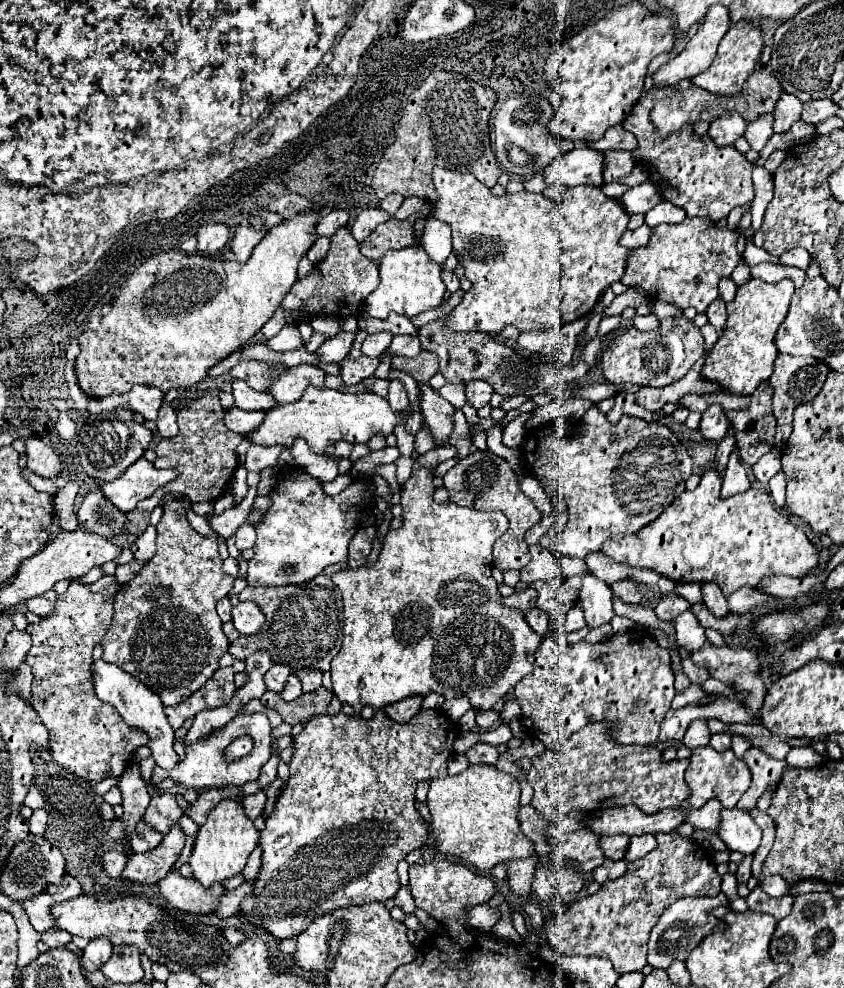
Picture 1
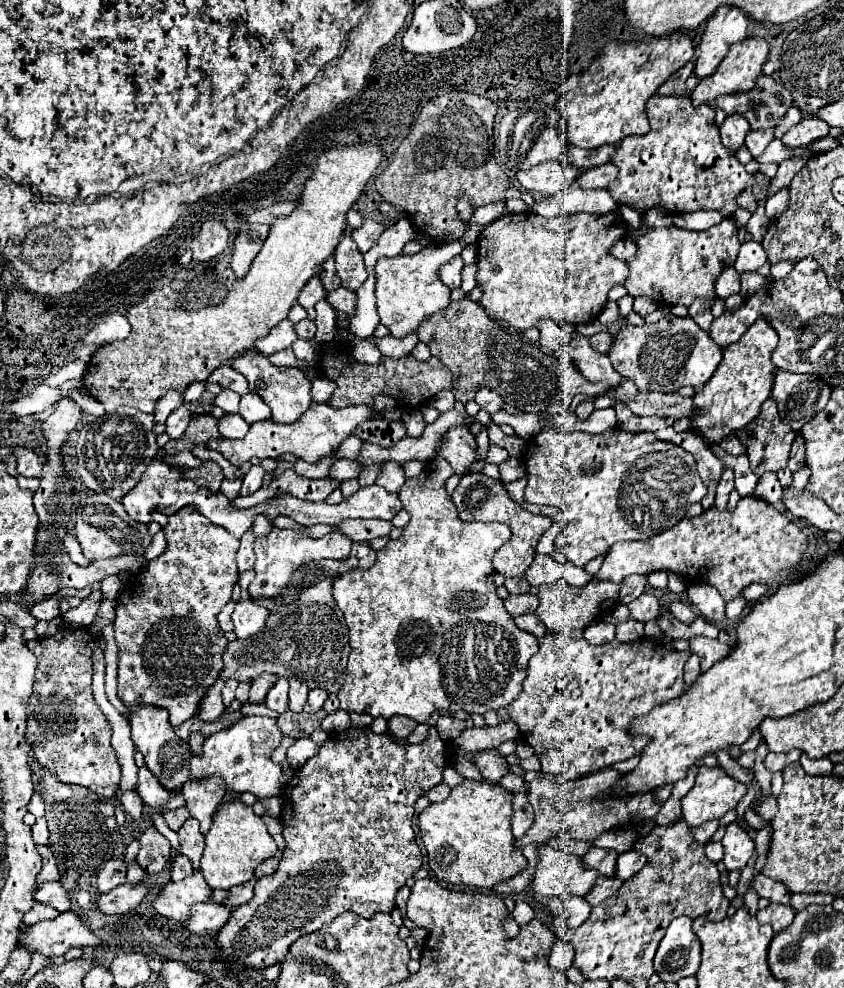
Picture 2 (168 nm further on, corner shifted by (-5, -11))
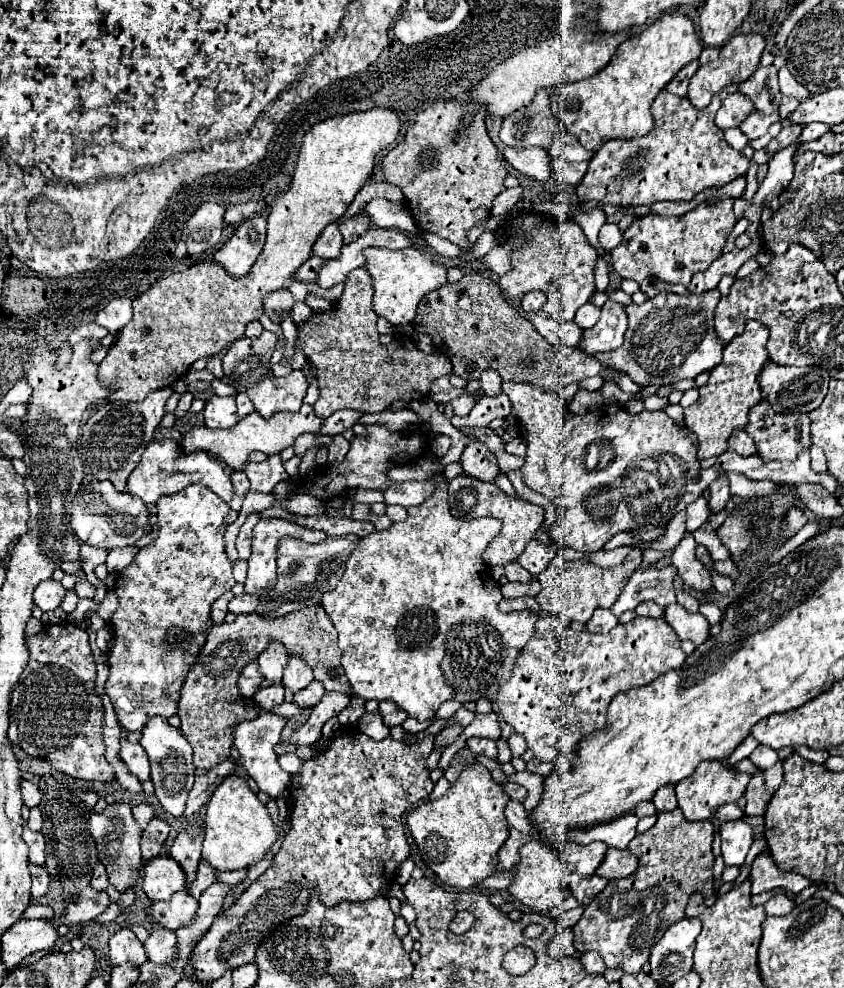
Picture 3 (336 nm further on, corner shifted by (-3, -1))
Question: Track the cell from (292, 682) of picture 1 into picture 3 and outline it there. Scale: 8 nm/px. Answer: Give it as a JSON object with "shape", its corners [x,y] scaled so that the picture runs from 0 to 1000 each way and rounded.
{"shape":[[[345,665],[335,681],[335,695],[352,701],[361,697],[368,689],[371,689],[371,679],[364,675],[364,671],[354,665]]]}

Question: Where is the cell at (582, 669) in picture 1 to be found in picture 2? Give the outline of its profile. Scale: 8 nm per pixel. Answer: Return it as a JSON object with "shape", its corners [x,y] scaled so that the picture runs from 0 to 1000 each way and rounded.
{"shape":[[[648,639],[648,643],[639,647],[639,659],[624,673],[624,685],[620,689],[617,703],[603,712],[601,720],[605,730],[615,734],[622,752],[634,758],[643,782],[653,782],[667,788],[684,788],[703,778],[741,770],[767,754],[769,748],[745,744],[743,736],[752,726],[769,722],[776,714],[807,705],[812,699],[809,673],[814,671],[814,665],[814,659],[790,657],[783,649],[769,645],[759,645],[748,651],[724,649],[717,651],[717,655],[705,655],[691,645],[679,647],[669,641]]]}

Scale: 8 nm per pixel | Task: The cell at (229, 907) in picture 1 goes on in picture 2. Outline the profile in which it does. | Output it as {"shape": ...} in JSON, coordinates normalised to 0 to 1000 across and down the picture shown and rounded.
{"shape":[[[233,914],[224,926],[224,932],[217,934],[217,940],[231,946],[241,946],[245,942],[257,946],[257,942],[269,934],[271,926],[274,922],[259,914]]]}

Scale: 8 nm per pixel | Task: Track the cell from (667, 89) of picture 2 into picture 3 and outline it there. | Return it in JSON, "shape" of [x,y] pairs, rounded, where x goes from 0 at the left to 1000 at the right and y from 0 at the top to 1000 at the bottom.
{"shape":[[[819,62],[816,66],[812,66],[793,84],[790,84],[790,92],[797,94],[797,96],[805,96],[805,98],[812,98],[814,96],[814,86],[816,86],[816,80],[823,76],[823,72],[828,70],[828,62]]]}

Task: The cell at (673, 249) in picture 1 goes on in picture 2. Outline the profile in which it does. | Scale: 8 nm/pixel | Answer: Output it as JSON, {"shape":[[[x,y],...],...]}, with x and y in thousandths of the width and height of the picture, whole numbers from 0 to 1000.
{"shape":[[[859,222],[857,226],[835,234],[814,234],[800,228],[767,232],[752,242],[752,246],[755,258],[743,264],[745,280],[741,284],[741,293],[745,299],[769,301],[778,307],[805,307],[812,311],[816,311],[823,301],[840,301],[847,305],[850,299],[845,295],[845,286],[861,268],[871,266],[878,250],[871,226],[866,222]]]}

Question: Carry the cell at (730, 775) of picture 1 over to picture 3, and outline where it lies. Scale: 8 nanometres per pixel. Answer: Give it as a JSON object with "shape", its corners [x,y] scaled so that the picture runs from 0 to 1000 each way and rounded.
{"shape":[[[833,770],[833,772],[828,772],[828,776],[823,778],[823,782],[819,786],[814,786],[800,795],[800,803],[802,803],[802,811],[805,811],[805,817],[812,825],[812,829],[833,831],[833,829],[842,829],[845,823],[850,821],[850,817],[854,817],[859,813],[871,813],[880,805],[885,793],[887,793],[885,782],[873,782],[854,770]]]}

